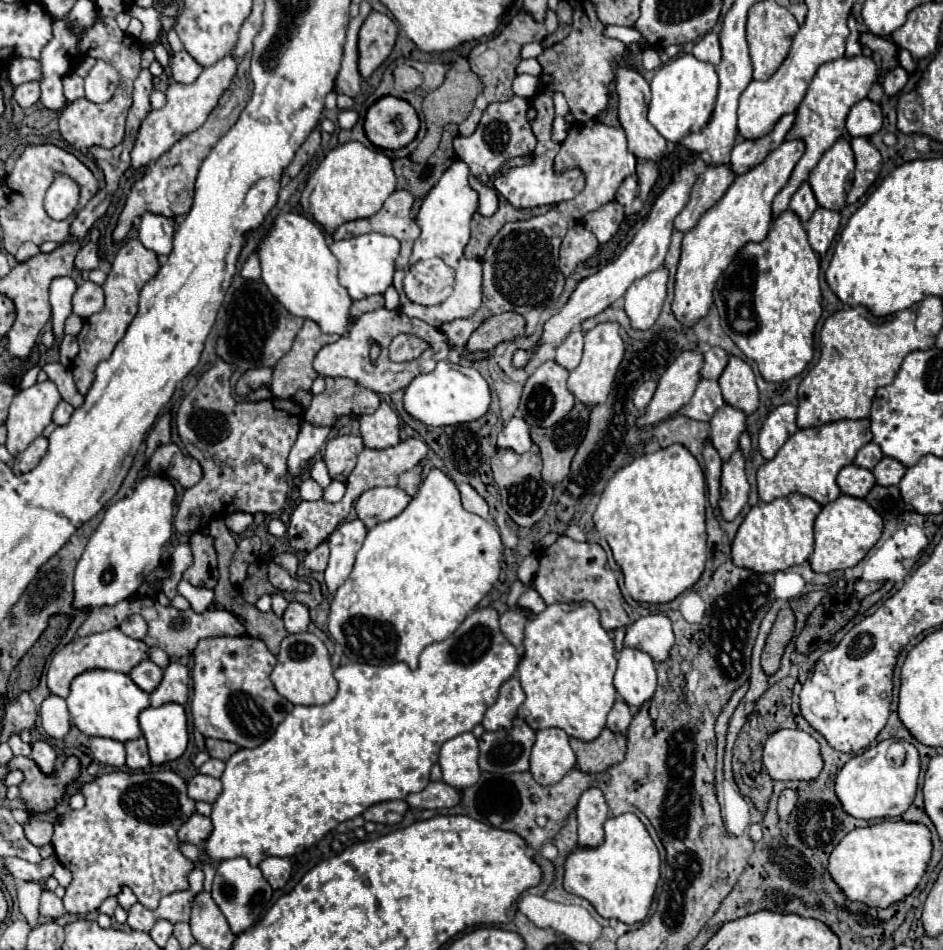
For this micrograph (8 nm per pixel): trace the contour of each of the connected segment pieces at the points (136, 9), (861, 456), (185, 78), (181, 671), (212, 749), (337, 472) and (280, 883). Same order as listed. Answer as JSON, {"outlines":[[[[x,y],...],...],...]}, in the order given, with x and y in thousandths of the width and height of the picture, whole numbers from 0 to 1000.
{"outlines":[[[[141,4],[135,15],[139,19],[145,19],[150,25],[152,25],[152,32],[150,32],[150,38],[147,42],[152,46],[162,46],[166,36],[169,36],[169,29],[171,29],[171,21],[169,21],[169,15],[164,13],[164,8],[150,8],[145,4]]],[[[922,465],[922,467],[917,467],[911,476],[909,476],[909,480],[907,480],[907,491],[911,491],[911,493],[917,493],[917,495],[926,495],[926,491],[932,486],[936,482],[936,476],[934,476],[934,472],[930,469],[930,467],[926,467],[926,465]]],[[[192,53],[190,57],[181,59],[181,80],[186,86],[203,88],[211,82],[213,76],[215,76],[215,69],[205,59],[200,59],[200,55]]],[[[181,697],[173,705],[171,720],[160,728],[160,743],[171,743],[177,739],[196,741],[200,728],[200,705],[190,697]]],[[[220,777],[217,779],[217,789],[222,792],[224,798],[232,798],[232,800],[241,800],[245,794],[249,794],[253,789],[251,783],[247,781],[239,781],[239,779],[228,779],[228,777]]],[[[357,459],[347,465],[345,488],[353,505],[364,505],[379,486],[381,476],[385,474],[385,463],[381,459]]],[[[281,903],[277,909],[275,909],[279,922],[283,924],[283,928],[296,937],[304,931],[306,922],[309,922],[309,907],[304,903]]]]}

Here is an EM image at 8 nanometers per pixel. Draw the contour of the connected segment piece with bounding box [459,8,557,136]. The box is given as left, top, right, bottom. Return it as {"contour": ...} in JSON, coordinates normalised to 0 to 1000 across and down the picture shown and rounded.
{"contour":[[[582,8],[580,15],[578,15],[578,21],[576,23],[567,23],[565,15],[561,13],[550,13],[542,19],[542,23],[533,29],[531,36],[527,36],[525,40],[516,42],[516,44],[508,44],[499,57],[497,57],[497,67],[499,67],[499,74],[512,84],[512,97],[506,101],[504,105],[504,112],[497,120],[497,124],[493,128],[487,131],[487,141],[489,143],[499,143],[510,126],[510,120],[512,116],[521,109],[521,107],[538,107],[544,103],[544,95],[542,95],[542,86],[546,82],[546,72],[548,67],[552,65],[552,59],[550,59],[550,53],[555,46],[559,44],[574,44],[580,36],[586,36],[591,32],[591,15]]]}

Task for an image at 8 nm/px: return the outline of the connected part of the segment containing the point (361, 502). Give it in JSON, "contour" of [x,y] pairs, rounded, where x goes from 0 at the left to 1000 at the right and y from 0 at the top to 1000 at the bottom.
{"contour":[[[423,512],[393,514],[381,522],[376,537],[381,547],[385,547],[389,556],[396,556],[402,549],[415,547],[421,541],[425,541],[434,528],[436,528],[436,522]]]}

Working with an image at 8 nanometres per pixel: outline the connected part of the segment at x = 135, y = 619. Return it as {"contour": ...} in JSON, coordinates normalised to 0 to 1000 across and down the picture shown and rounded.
{"contour":[[[139,648],[139,651],[135,651],[133,655],[128,655],[126,663],[128,663],[130,667],[139,669],[139,672],[150,674],[150,672],[156,667],[156,657],[154,657],[154,653],[152,653],[150,648]]]}

